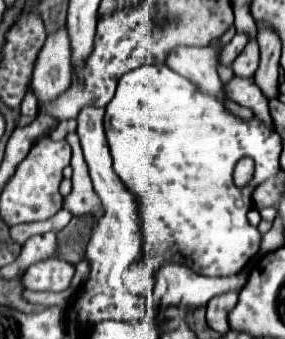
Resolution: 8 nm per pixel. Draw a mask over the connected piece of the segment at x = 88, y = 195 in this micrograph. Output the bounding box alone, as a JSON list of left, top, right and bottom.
[63,132,101,216]

